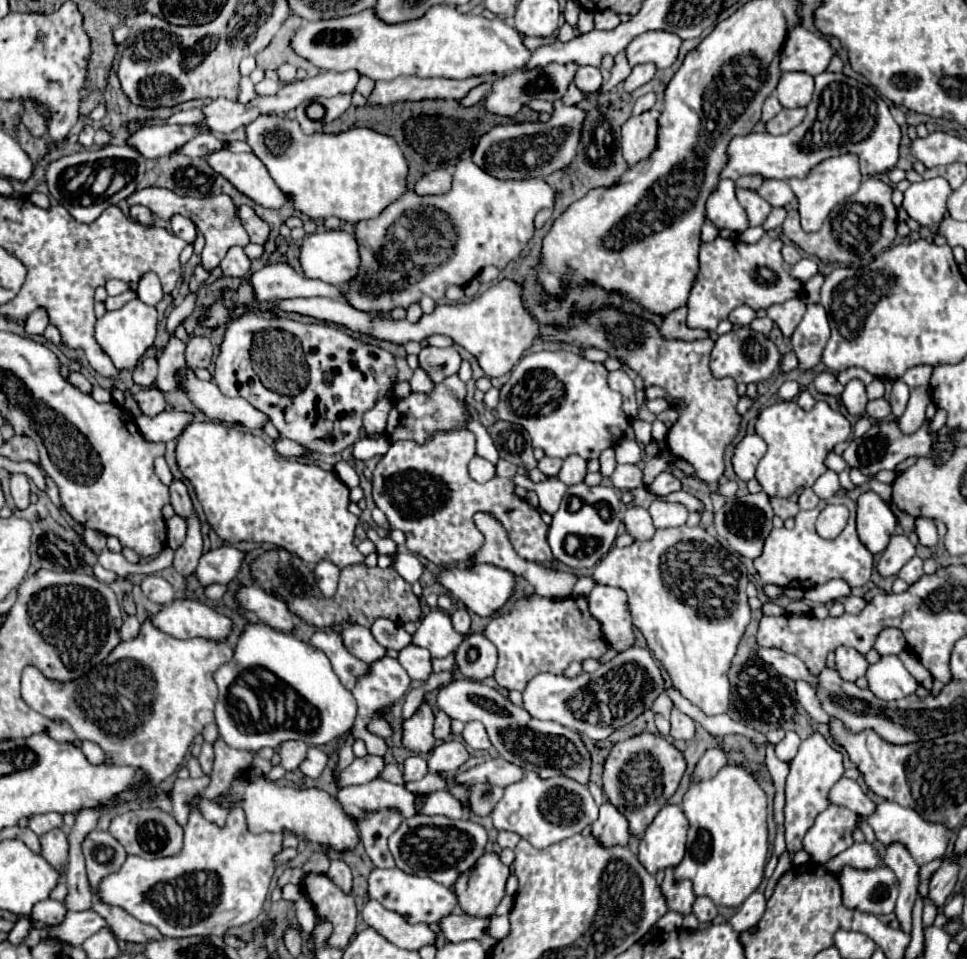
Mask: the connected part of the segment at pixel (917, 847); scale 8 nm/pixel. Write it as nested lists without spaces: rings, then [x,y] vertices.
[[[883,801],[877,805],[877,813],[867,817],[869,825],[873,827],[877,839],[885,845],[893,843],[893,841],[901,841],[909,853],[913,855],[913,859],[917,863],[929,863],[933,859],[941,859],[947,851],[949,845],[949,831],[947,827],[941,827],[941,823],[929,823],[927,819],[921,819],[921,815],[917,815],[917,811],[901,807],[893,801]]]

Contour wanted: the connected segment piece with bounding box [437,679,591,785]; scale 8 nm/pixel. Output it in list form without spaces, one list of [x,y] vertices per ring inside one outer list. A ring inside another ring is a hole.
[[[471,679],[451,681],[439,691],[437,707],[445,711],[451,719],[459,719],[463,723],[481,721],[487,729],[491,745],[509,763],[515,763],[525,771],[533,771],[543,779],[553,775],[565,775],[569,779],[575,779],[581,785],[589,783],[591,753],[583,743],[581,735],[561,723],[539,721],[531,717],[523,707],[513,705],[507,697],[503,697],[493,687]]]

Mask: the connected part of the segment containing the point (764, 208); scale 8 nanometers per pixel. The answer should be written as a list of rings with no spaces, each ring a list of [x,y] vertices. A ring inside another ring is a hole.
[[[737,187],[735,193],[737,193],[739,203],[743,205],[743,209],[745,209],[747,215],[749,215],[749,225],[751,225],[751,227],[761,225],[761,223],[765,221],[765,217],[769,215],[771,205],[769,205],[763,197],[759,197],[757,191],[749,191],[749,189]]]

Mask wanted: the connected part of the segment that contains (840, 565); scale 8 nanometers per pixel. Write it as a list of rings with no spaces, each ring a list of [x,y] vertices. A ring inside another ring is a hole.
[[[835,495],[833,499],[823,499],[815,509],[811,511],[801,511],[795,517],[795,527],[793,529],[773,529],[771,535],[765,539],[763,553],[753,561],[755,569],[759,573],[761,583],[775,583],[781,587],[793,587],[793,589],[813,589],[817,585],[823,585],[831,579],[843,579],[851,587],[861,587],[869,581],[871,571],[873,571],[873,555],[871,551],[859,541],[857,531],[855,531],[855,501],[849,497]],[[825,503],[845,503],[849,509],[849,523],[843,529],[843,533],[833,539],[821,539],[815,533],[815,519],[819,511],[825,507]]]

